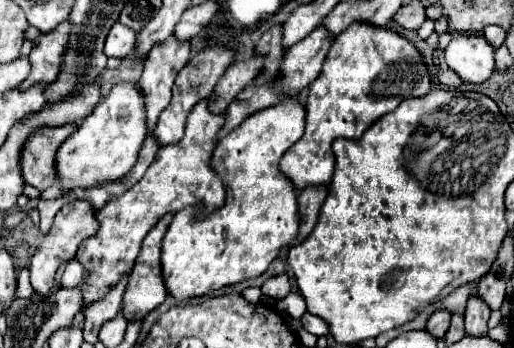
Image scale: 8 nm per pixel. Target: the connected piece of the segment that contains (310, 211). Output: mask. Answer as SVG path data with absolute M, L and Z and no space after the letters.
M320 184L320 186L306 186L304 190L300 190L298 194L298 210L300 210L300 232L298 238L294 240L294 244L302 242L308 238L308 234L314 230L316 222L318 222L318 214L322 208L322 202L326 200L328 194L328 184Z

